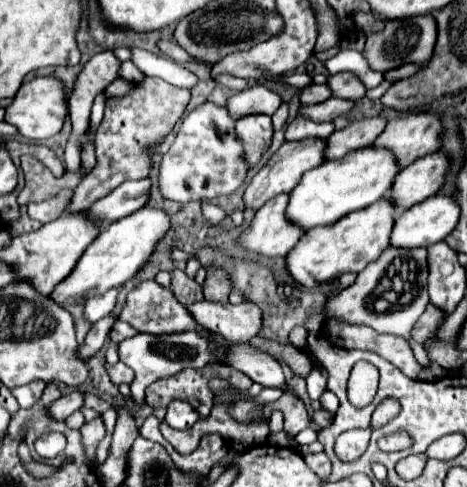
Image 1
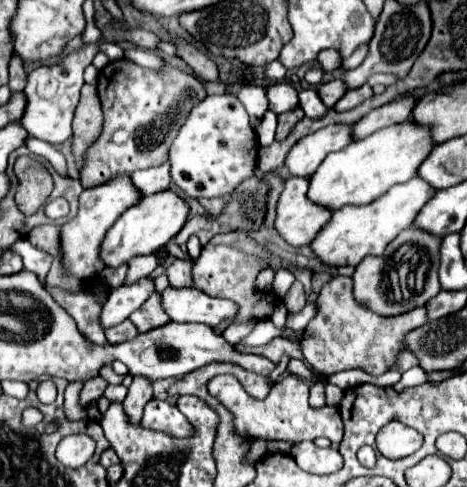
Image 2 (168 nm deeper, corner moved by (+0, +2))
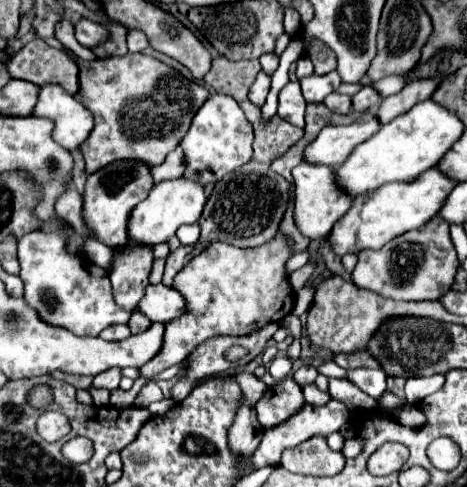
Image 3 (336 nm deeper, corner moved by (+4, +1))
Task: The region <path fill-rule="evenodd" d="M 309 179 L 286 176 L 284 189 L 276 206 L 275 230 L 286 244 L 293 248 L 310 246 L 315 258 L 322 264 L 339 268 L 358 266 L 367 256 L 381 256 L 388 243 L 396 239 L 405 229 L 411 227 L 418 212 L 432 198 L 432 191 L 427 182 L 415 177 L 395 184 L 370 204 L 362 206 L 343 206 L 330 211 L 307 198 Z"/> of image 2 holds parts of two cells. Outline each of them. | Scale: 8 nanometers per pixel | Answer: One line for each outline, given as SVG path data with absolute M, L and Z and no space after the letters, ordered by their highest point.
M286 176L276 206L275 230L293 248L308 246L330 220L332 211L307 198L309 179Z
M415 177L395 184L370 204L362 206L343 206L332 211L327 224L310 241L310 248L322 264L339 268L341 266L358 266L367 256L381 256L388 243L396 239L405 229L411 227L418 212L432 198L432 191L427 182Z

